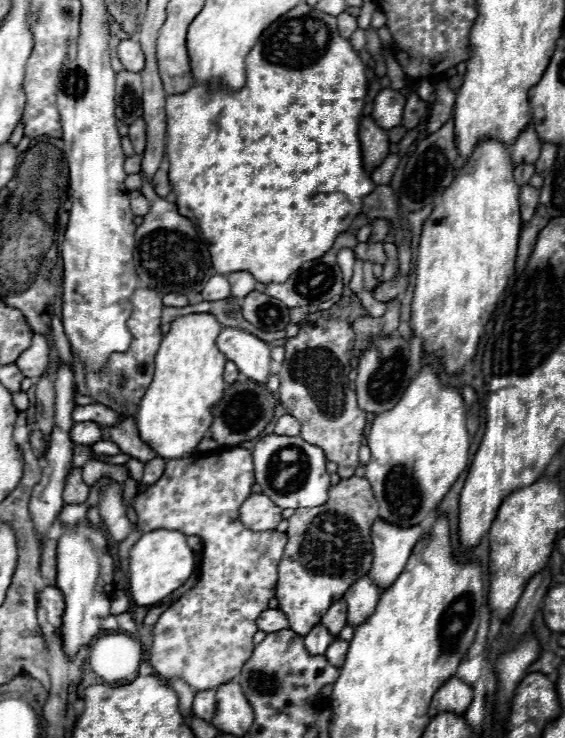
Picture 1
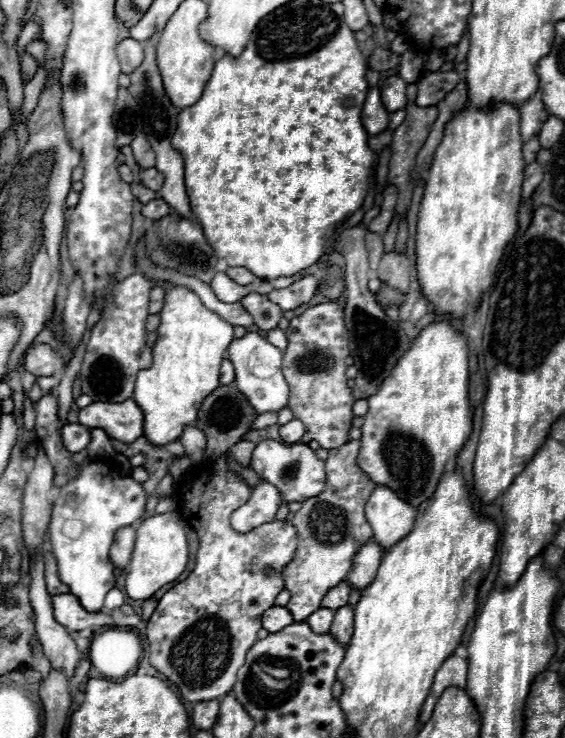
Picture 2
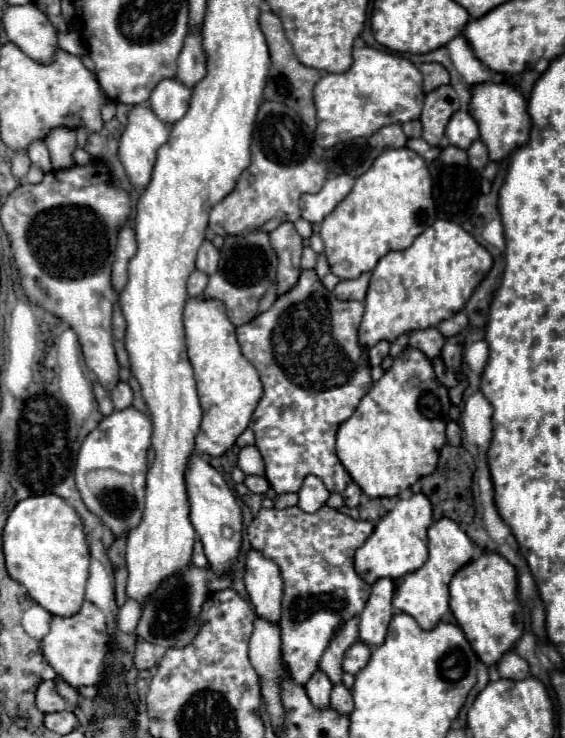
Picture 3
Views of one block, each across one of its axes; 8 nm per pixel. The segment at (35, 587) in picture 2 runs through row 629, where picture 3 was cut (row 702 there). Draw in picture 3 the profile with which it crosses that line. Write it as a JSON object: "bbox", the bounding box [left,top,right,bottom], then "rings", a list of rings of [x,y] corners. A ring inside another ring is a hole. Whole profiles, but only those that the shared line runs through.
{"bbox":[36,680,66,712],"rings":[[[46,680],[36,690],[36,706],[40,712],[60,712],[66,710],[66,700],[56,692],[56,686],[52,680]]]}

